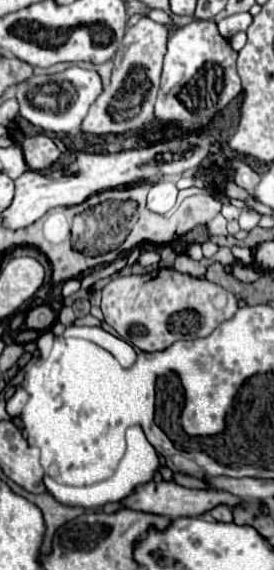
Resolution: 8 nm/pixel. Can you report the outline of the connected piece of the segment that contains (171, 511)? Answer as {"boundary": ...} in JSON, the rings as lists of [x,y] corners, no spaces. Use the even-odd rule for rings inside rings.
{"boundary":[[[148,482],[144,486],[138,486],[132,496],[128,496],[122,504],[132,510],[142,510],[150,514],[162,514],[168,518],[188,518],[188,516],[200,516],[206,514],[216,504],[228,504],[236,506],[240,500],[236,496],[230,496],[228,492],[218,490],[188,490],[178,486],[176,482]]]}

